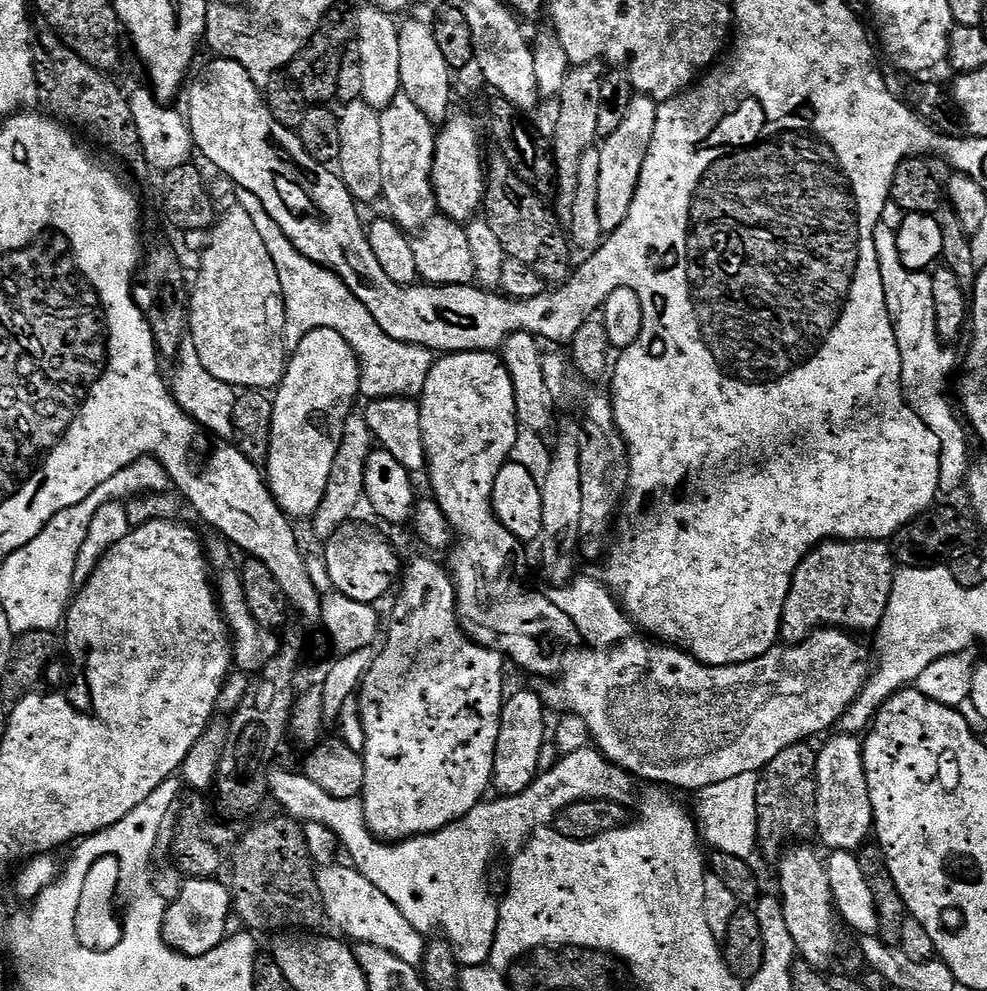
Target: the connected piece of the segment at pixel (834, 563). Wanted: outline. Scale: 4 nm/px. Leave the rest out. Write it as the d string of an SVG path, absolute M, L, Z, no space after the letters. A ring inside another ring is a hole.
M825 540L808 552L792 575L784 608L781 610L780 636L804 638L808 633L821 628L839 628L852 634L875 633L879 629L884 611L888 605L888 595L892 589L894 575L892 549L882 540Z

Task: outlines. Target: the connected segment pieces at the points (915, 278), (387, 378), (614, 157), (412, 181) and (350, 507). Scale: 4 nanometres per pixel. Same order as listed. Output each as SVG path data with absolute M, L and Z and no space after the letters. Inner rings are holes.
M881 226L874 233L876 257L880 263L880 277L884 287L884 301L888 303L888 318L896 329L896 345L900 351L900 374L903 387L911 403L934 434L940 447L940 492L956 492L965 487L968 479L968 440L952 413L948 401L948 379L956 368L956 356L951 347L939 339L935 330L932 305L932 281L927 271L911 272L904 268L896 252L896 233ZM918 318L918 322L916 319Z
M246 191L239 193L239 207L246 210L253 219L254 230L262 234L262 242L266 242L266 250L270 250L270 258L274 258L274 266L278 270L278 278L282 282L284 295L284 343L289 349L295 350L306 334L319 328L338 330L356 352L360 361L360 396L365 401L399 400L401 398L419 398L424 392L426 378L430 378L430 370L434 363L434 353L430 348L417 344L398 342L390 338L374 322L370 310L354 298L354 294L340 281L330 269L314 263L306 258L282 234L278 222L266 214L262 202Z
M633 95L618 130L604 138L599 145L601 169L598 177L598 219L604 234L613 232L615 228L622 226L626 214L630 214L630 202L634 202L642 166L646 162L648 147L654 138L657 107L657 101L651 96Z
M403 94L394 97L380 112L382 126L382 193L388 203L391 219L405 233L412 234L432 223L437 215L436 195L432 189L432 158L436 152L436 132L433 121L428 120L414 102Z
M356 414L349 415L348 419L343 421L339 438L340 445L334 458L334 470L330 470L330 482L326 482L326 494L318 510L310 517L310 524L320 542L327 542L343 524L349 523L353 519L352 511L365 499L366 462L368 455L374 451L374 437L368 428L368 421L361 417L359 420Z

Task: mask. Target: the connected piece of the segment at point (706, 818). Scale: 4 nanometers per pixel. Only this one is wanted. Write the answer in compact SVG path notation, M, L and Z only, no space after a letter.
M755 772L738 774L738 778L726 778L726 782L718 782L709 788L699 789L700 801L696 804L695 819L703 839L713 845L715 851L734 854L734 858L748 860L752 851L757 851L758 814L756 813Z

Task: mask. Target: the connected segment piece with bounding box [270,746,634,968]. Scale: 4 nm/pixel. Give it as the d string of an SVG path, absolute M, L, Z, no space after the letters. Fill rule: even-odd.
M589 746L582 750L577 750L573 753L561 755L560 761L557 762L553 768L545 767L543 771L537 775L536 779L531 785L517 796L505 796L503 798L495 798L496 800L489 799L487 802L481 802L467 812L462 819L456 821L454 824L448 824L442 830L437 832L427 832L425 836L410 836L401 839L399 842L385 842L383 839L377 837L375 832L371 832L368 829L368 823L364 817L364 806L359 799L351 800L350 798L334 798L334 794L326 794L326 790L322 790L322 786L318 786L308 776L304 775L303 771L296 770L296 772L280 772L280 770L273 771L272 778L270 781L270 792L274 797L276 795L277 800L280 802L280 808L283 809L287 815L299 822L307 822L306 820L313 820L316 824L305 823L303 830L305 834L305 840L308 843L309 854L312 856L313 861L320 866L328 866L333 863L332 860L336 856L336 836L340 839L342 847L348 851L351 867L355 868L357 872L361 872L363 876L368 879L374 886L378 886L378 890L382 890L382 894L386 894L386 898L390 898L390 902L394 902L394 906L398 906L398 910L402 910L404 915L404 923L409 929L412 928L416 932L436 932L432 934L439 934L443 939L447 940L452 945L457 961L463 967L478 967L480 965L487 965L489 963L489 956L491 954L491 943L494 942L495 927L498 926L499 920L499 903L484 893L484 875L488 872L488 863L496 856L496 851L501 848L502 851L508 852L507 854L515 854L524 847L529 836L533 835L537 831L536 824L548 824L551 825L555 821L556 814L567 806L567 804L573 804L574 802L582 802L583 800L614 800L617 802L627 801L628 791L631 790L632 784L634 785L633 777L629 776L627 772L622 768L617 768L611 760L607 760L603 752L597 750L595 747Z

